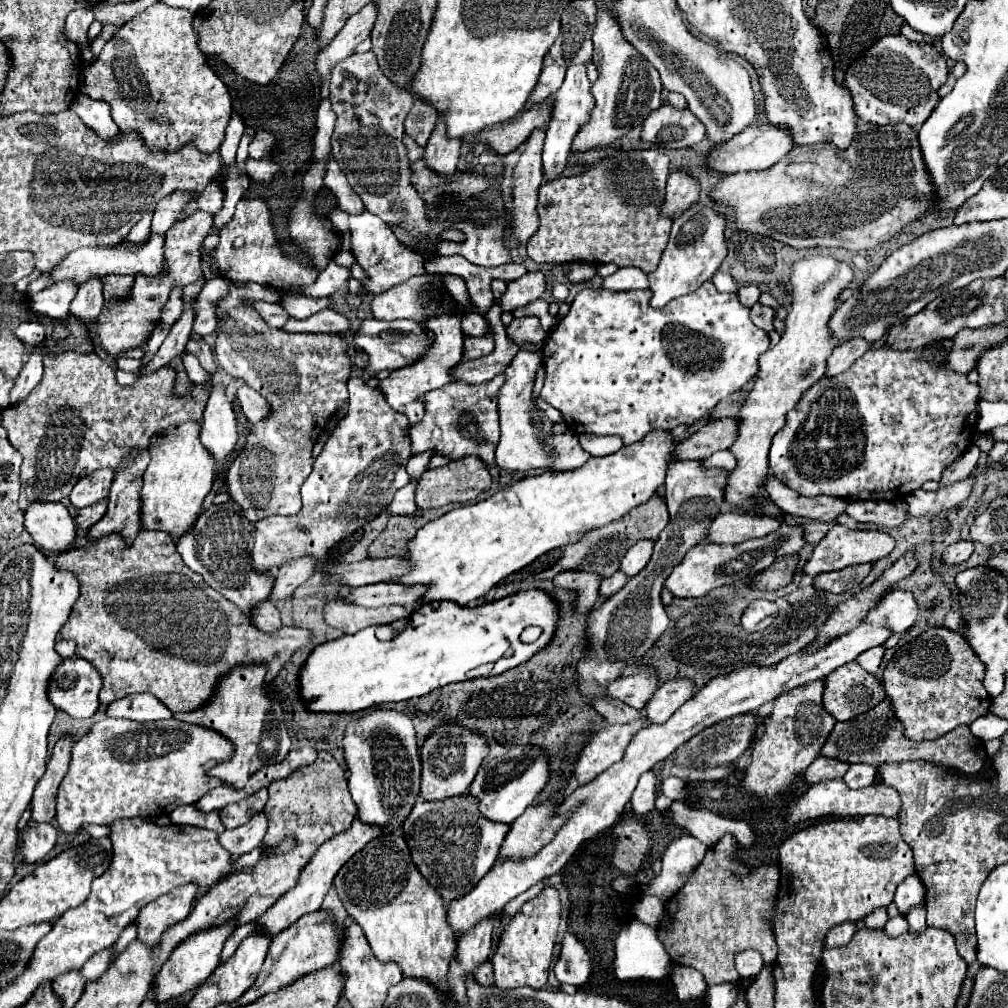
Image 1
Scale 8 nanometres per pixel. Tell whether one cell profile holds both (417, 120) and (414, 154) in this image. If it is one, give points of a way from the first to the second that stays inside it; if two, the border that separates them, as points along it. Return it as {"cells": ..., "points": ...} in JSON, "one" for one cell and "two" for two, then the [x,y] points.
{"cells":"two","points":[[406,135],[413,138],[413,140],[416,140],[417,144],[420,144],[421,146],[426,146]]}

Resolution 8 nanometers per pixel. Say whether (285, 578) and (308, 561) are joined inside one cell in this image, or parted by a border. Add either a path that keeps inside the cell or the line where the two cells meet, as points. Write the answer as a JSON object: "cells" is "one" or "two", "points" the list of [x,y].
{"cells":"one","points":[[296,571]]}

